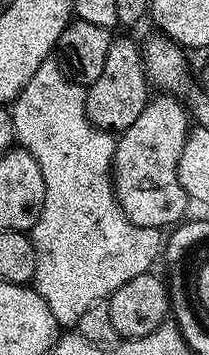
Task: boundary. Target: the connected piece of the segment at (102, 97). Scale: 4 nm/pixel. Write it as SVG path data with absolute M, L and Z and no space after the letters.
M123 36L112 39L109 54L105 58L105 67L101 69L101 78L87 88L85 114L89 122L106 132L118 134L133 126L141 110L145 110L149 99L149 81L143 68L143 49L138 43L134 44L129 37Z

